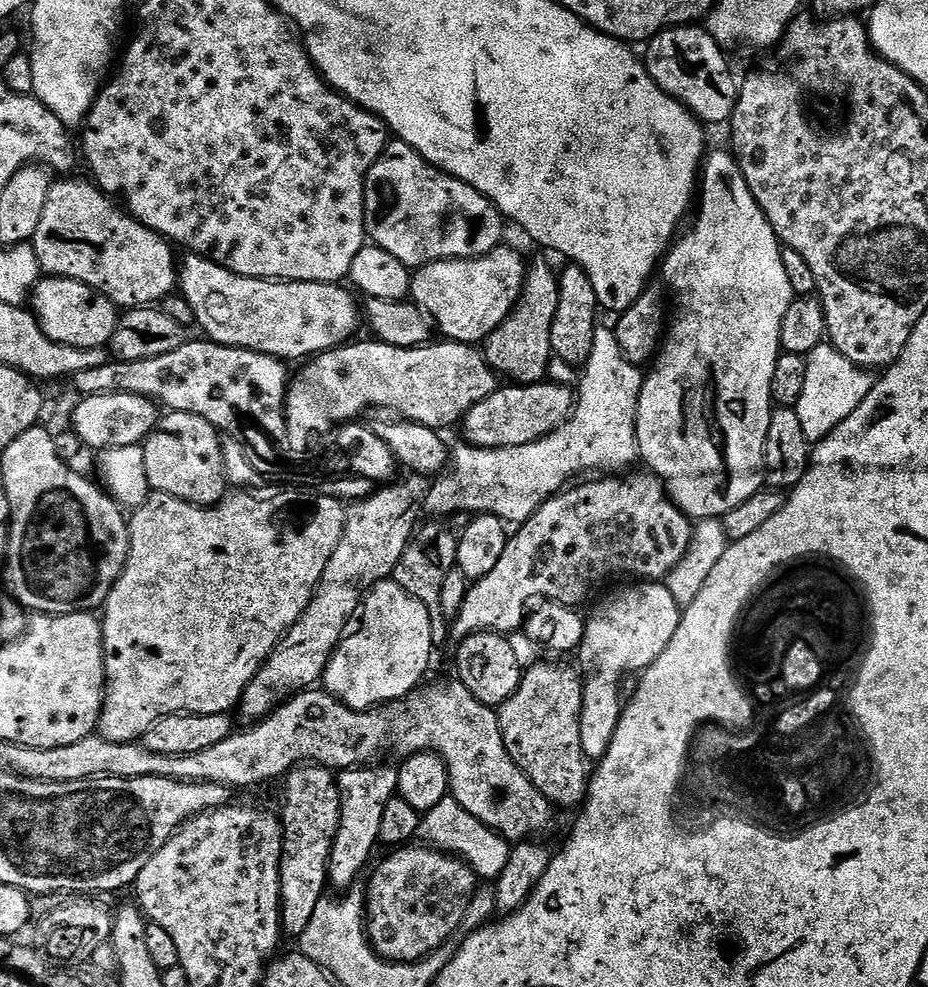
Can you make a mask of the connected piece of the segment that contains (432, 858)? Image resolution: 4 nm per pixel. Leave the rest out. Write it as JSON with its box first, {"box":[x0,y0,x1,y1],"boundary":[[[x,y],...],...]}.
{"box":[366,846,478,964],"boundary":[[[400,846],[392,852],[380,865],[376,868],[376,873],[372,876],[372,881],[366,887],[366,927],[368,930],[368,938],[372,941],[372,949],[384,960],[394,960],[398,964],[415,964],[423,961],[425,958],[431,957],[443,944],[449,943],[453,938],[452,935],[461,931],[463,919],[466,918],[468,907],[471,899],[476,894],[478,887],[478,877],[475,870],[468,862],[459,855],[443,851],[431,846],[420,846],[424,848],[416,848],[417,846]]]}

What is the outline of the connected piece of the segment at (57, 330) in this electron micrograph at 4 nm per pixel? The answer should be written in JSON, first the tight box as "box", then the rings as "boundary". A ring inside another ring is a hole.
{"box":[30,275,121,348],"boundary":[[[45,275],[39,279],[30,295],[30,308],[40,328],[50,339],[79,348],[104,348],[111,345],[116,323],[121,317],[110,298],[65,276]]]}

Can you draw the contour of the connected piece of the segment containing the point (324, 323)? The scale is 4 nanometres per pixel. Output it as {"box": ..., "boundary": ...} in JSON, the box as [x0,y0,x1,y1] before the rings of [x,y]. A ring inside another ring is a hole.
{"box":[178,256,361,362],"boundary":[[[205,256],[185,257],[178,268],[178,292],[194,306],[198,328],[214,344],[261,352],[285,362],[303,361],[349,343],[356,327],[361,327],[361,305],[343,283],[250,278],[234,274]]]}

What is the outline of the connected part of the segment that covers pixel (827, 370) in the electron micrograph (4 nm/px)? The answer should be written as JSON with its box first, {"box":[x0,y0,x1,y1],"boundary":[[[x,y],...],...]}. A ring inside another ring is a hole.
{"box":[795,342,874,442],"boundary":[[[828,342],[818,345],[813,352],[808,353],[806,359],[806,386],[802,389],[802,398],[798,398],[795,409],[808,441],[823,442],[839,429],[843,420],[858,410],[866,394],[870,394],[874,376],[869,369],[850,362],[850,358],[846,358]]]}

